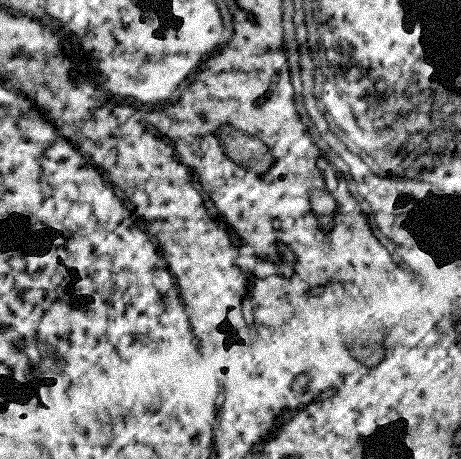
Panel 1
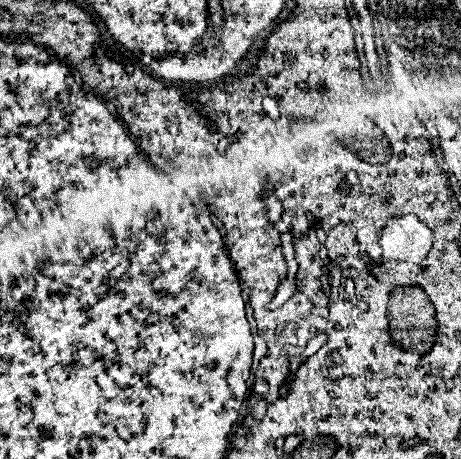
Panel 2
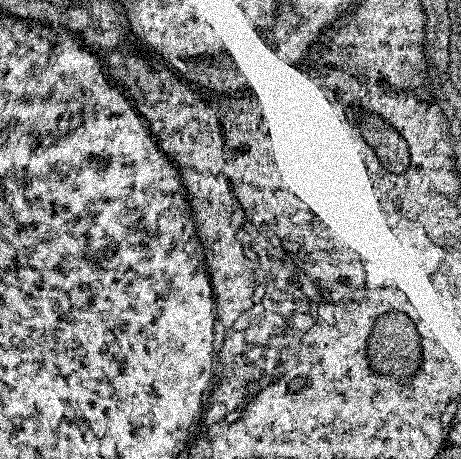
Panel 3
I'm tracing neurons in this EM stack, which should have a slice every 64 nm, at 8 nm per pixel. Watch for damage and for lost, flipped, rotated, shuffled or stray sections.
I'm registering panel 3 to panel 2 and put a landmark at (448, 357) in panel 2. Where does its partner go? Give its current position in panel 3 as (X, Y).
(431, 382)

